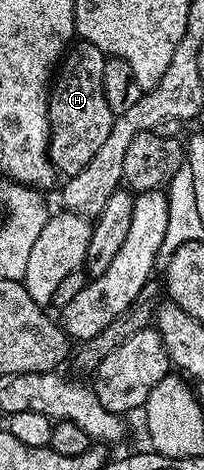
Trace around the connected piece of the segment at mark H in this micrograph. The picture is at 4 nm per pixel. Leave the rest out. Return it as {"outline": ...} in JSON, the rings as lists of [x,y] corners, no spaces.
{"outline":[[[78,39],[64,53],[48,89],[49,160],[60,175],[62,172],[62,177],[79,174],[79,170],[83,170],[91,158],[95,158],[107,134],[111,134],[115,114],[111,106],[107,106],[107,98],[103,94],[103,66],[106,59],[99,46],[91,46],[91,42]]]}

